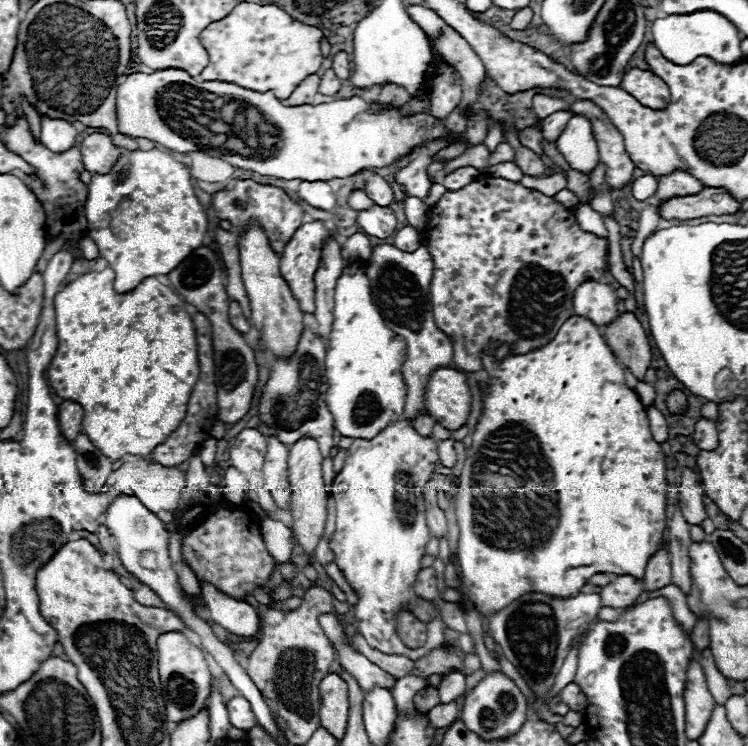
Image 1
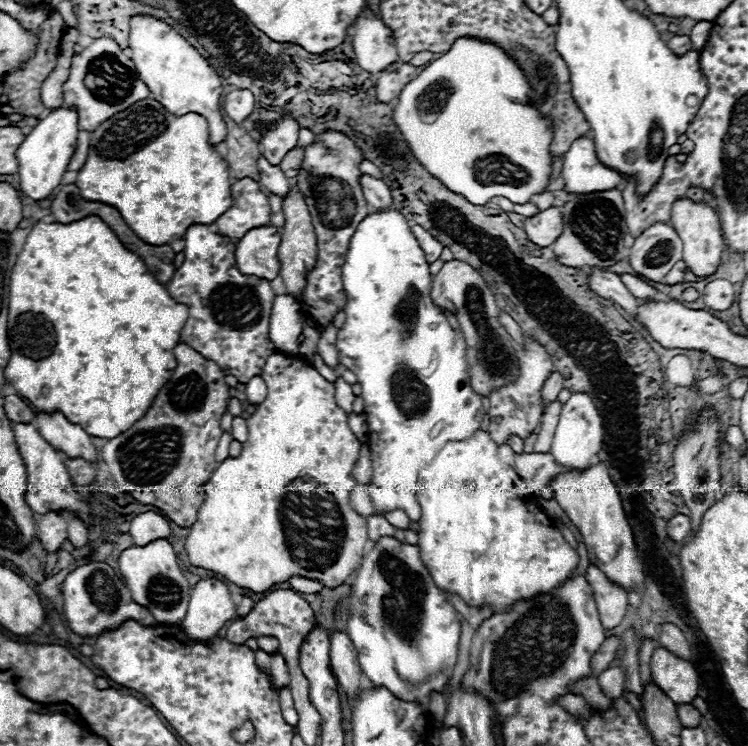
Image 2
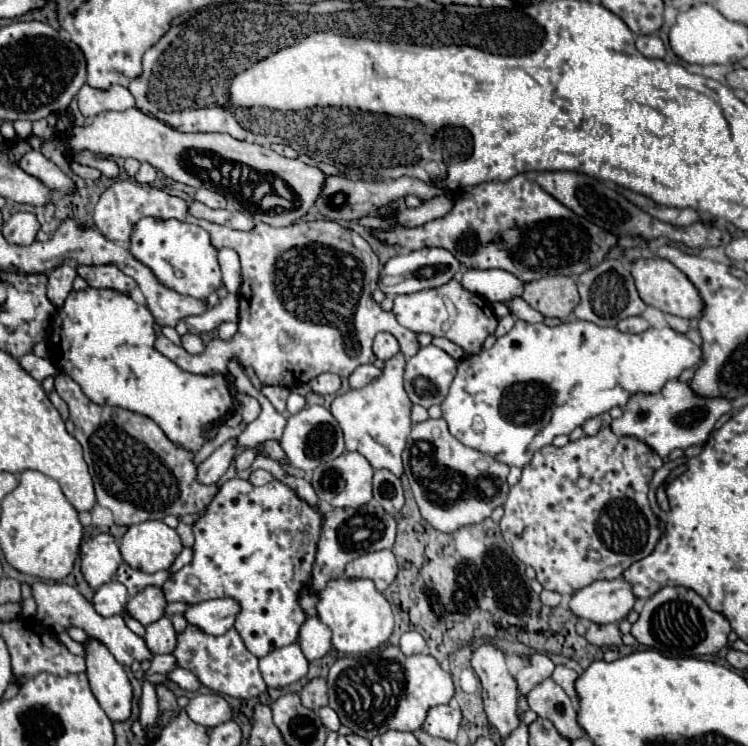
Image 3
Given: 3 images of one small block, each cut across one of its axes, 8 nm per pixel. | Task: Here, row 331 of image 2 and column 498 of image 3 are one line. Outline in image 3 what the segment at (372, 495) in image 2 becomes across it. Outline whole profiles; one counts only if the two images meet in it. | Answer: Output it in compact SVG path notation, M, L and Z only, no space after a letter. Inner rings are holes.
M648 306L639 316L650 324L650 330L642 334L628 334L618 328L600 328L584 320L562 322L560 326L516 320L516 326L490 350L482 350L480 354L466 356L458 362L456 378L442 402L450 434L462 444L490 454L498 462L524 468L532 460L532 452L530 444L526 444L522 436L534 436L534 432L526 432L526 400L540 400L540 386L548 386L553 391L552 408L556 408L566 402L566 396L572 390L570 384L576 382L574 378L586 364L602 364L606 380L614 384L614 400L618 400L620 408L624 408L628 398L636 392L660 392L668 380L678 378L682 370L696 366L702 359L702 340L694 321L698 318L688 318L692 330L688 334L680 334L661 324L659 316L664 314Z

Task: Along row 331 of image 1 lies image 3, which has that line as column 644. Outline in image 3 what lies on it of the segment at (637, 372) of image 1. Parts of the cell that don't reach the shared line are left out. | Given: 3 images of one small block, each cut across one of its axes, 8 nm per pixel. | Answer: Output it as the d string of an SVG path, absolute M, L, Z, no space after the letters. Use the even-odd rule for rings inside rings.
M666 586L646 600L640 618L632 624L632 636L664 656L706 656L716 654L728 644L730 622L720 612L714 612L702 596L684 586Z

